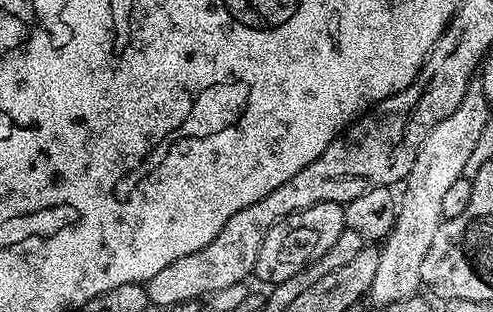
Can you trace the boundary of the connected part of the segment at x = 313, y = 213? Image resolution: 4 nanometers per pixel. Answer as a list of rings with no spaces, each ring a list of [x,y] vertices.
[[[320,202],[316,206],[308,206],[308,210],[288,214],[280,222],[276,222],[276,226],[268,230],[268,234],[264,234],[264,246],[260,246],[260,255],[256,257],[254,276],[266,284],[293,281],[300,270],[324,258],[324,254],[332,250],[336,238],[340,238],[345,229],[344,207],[336,202]]]

